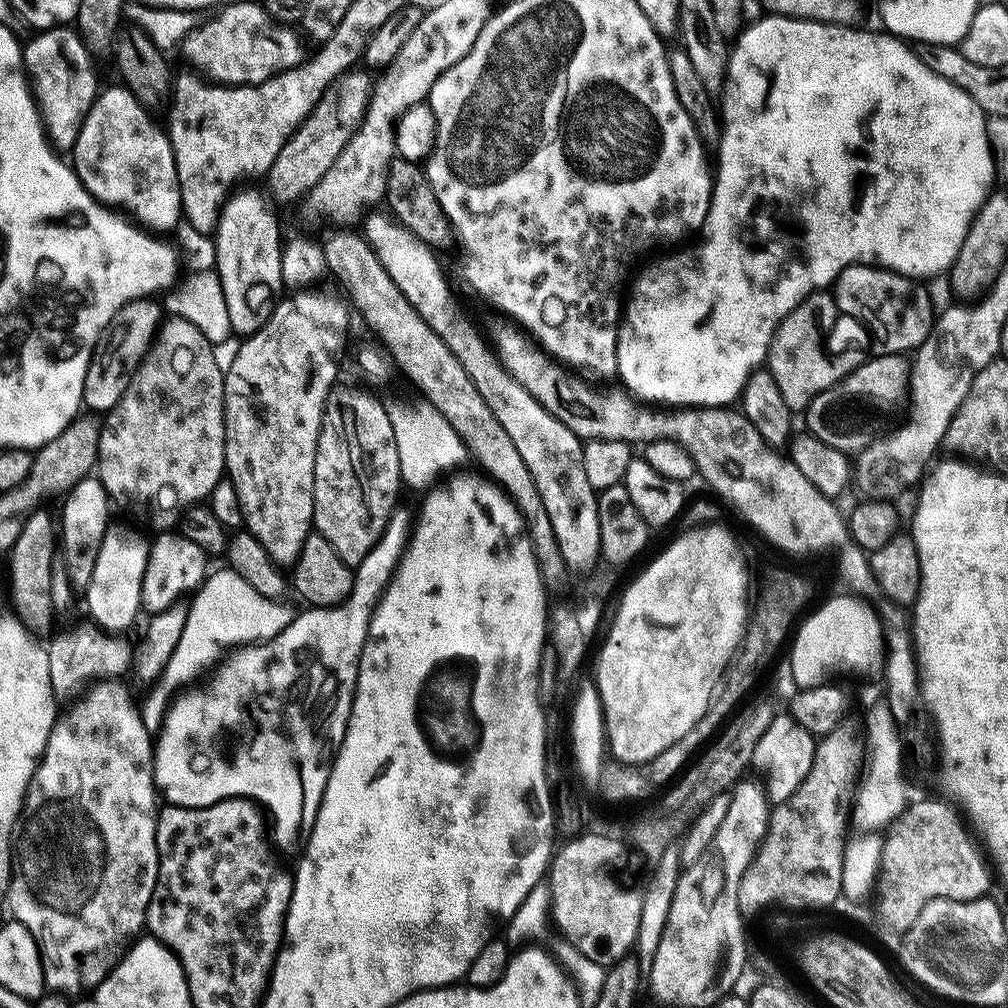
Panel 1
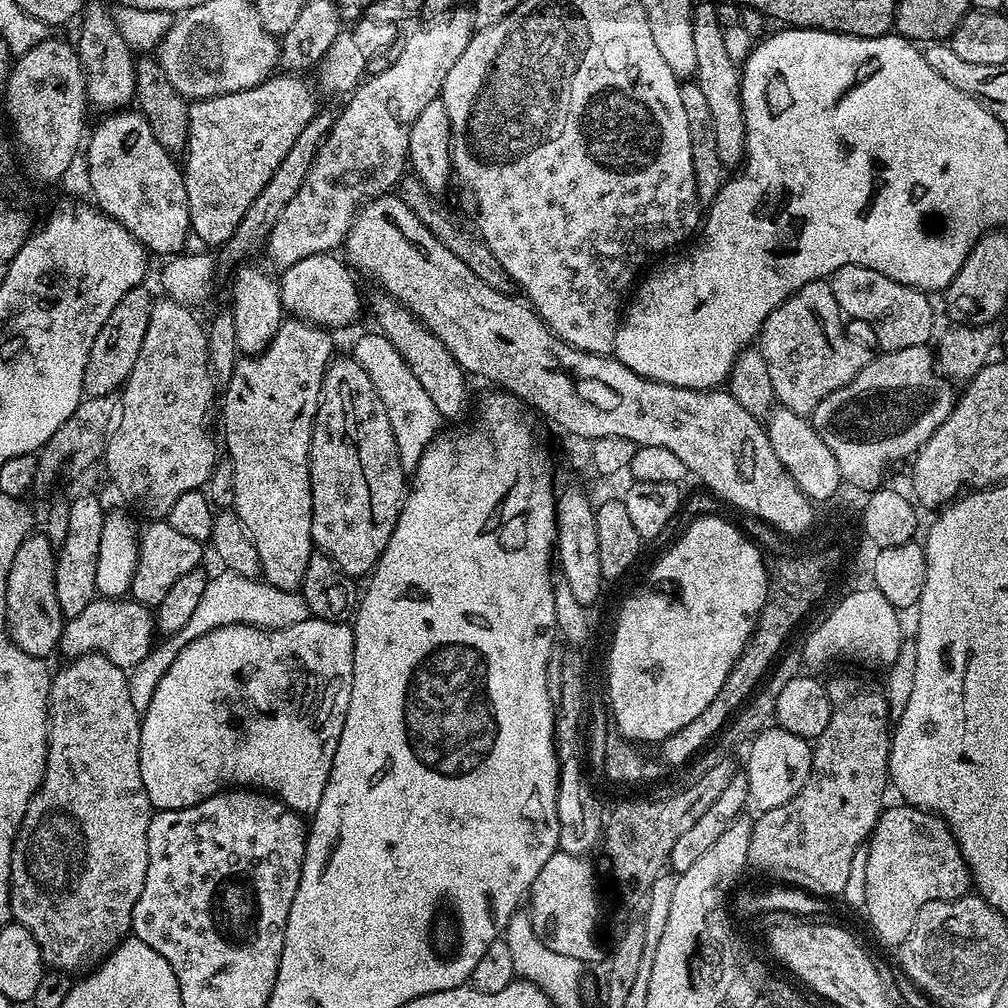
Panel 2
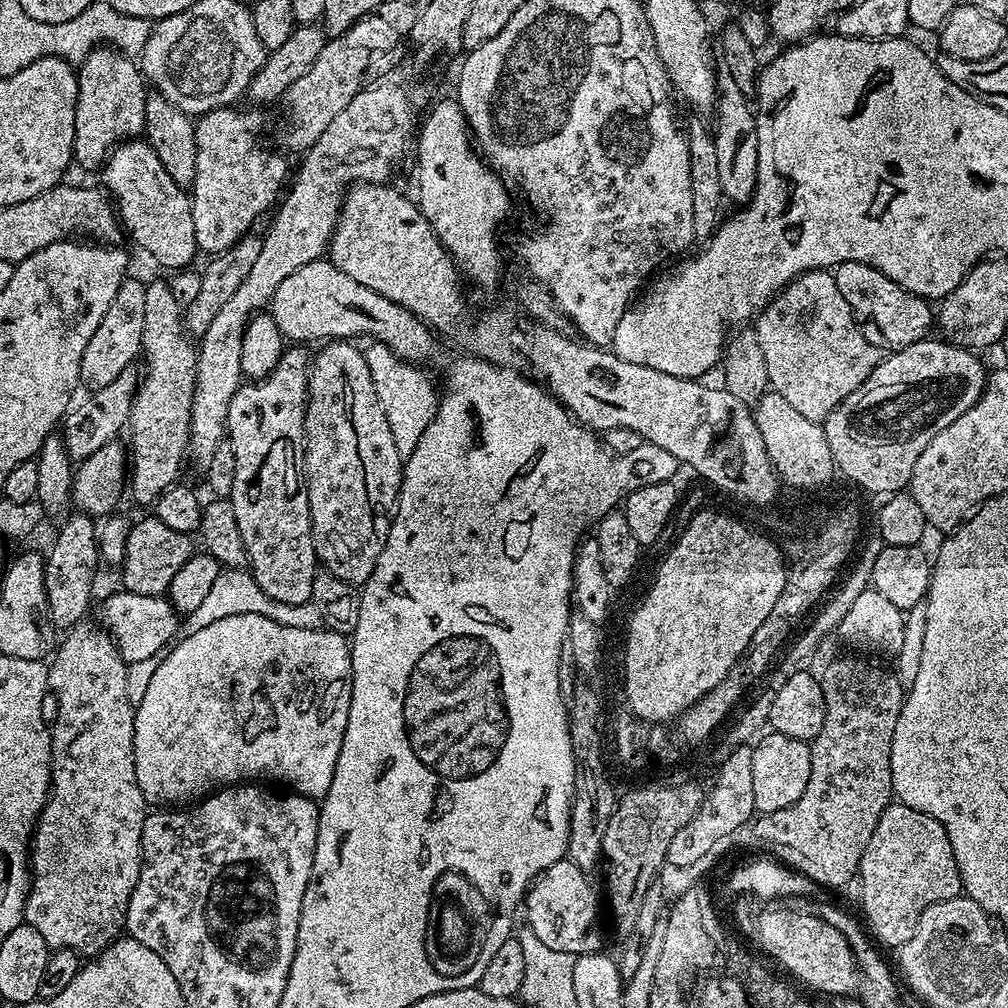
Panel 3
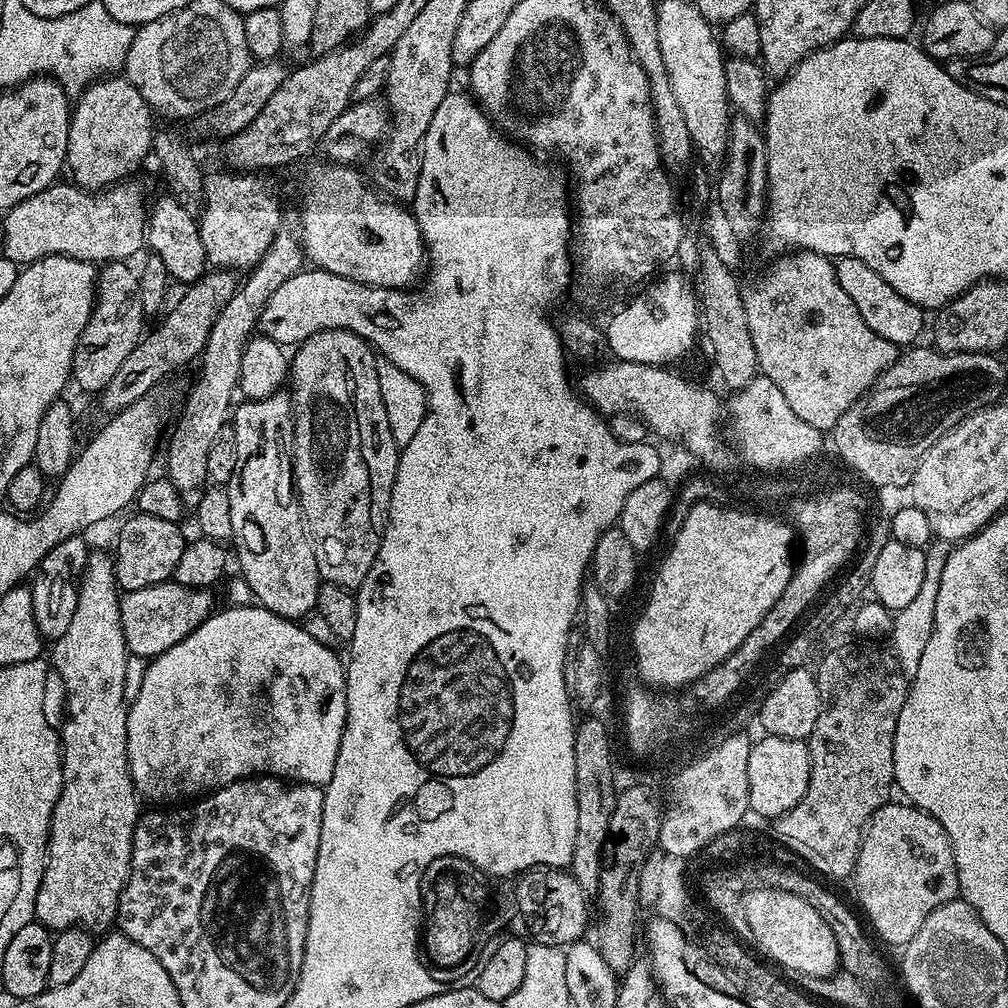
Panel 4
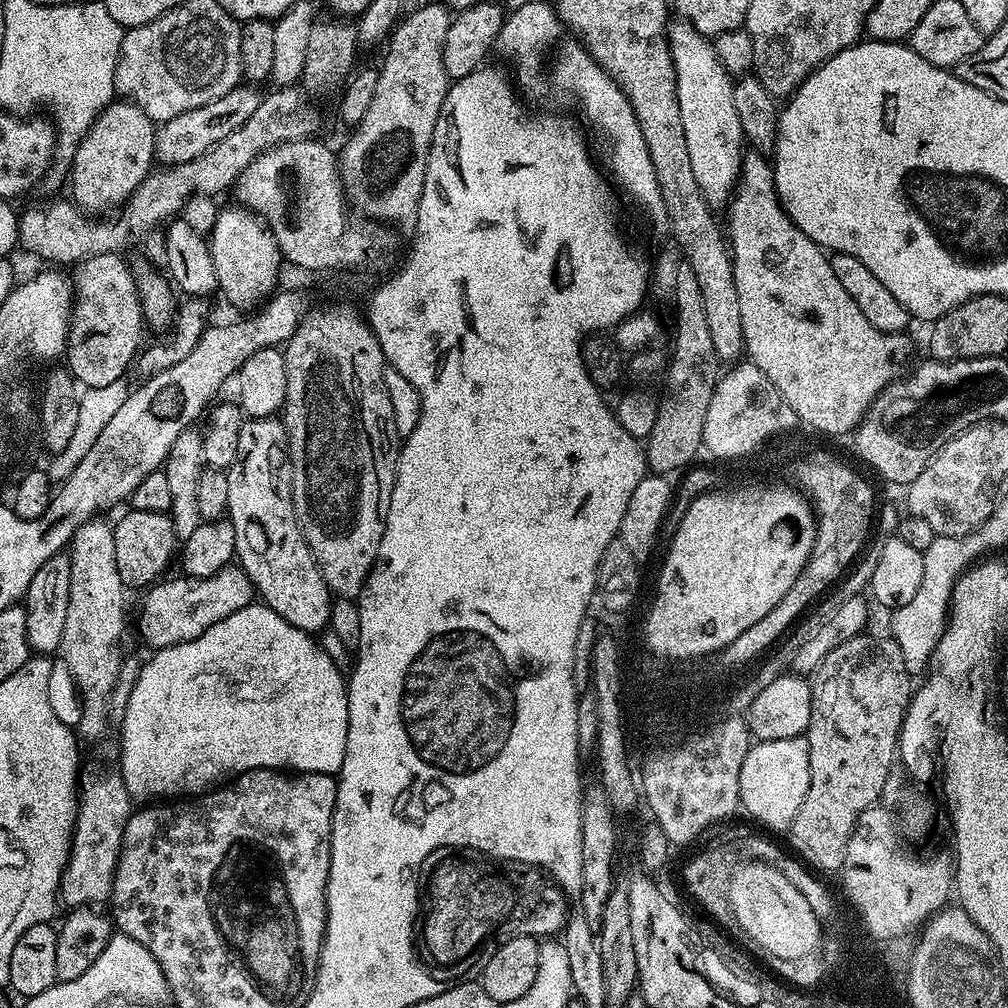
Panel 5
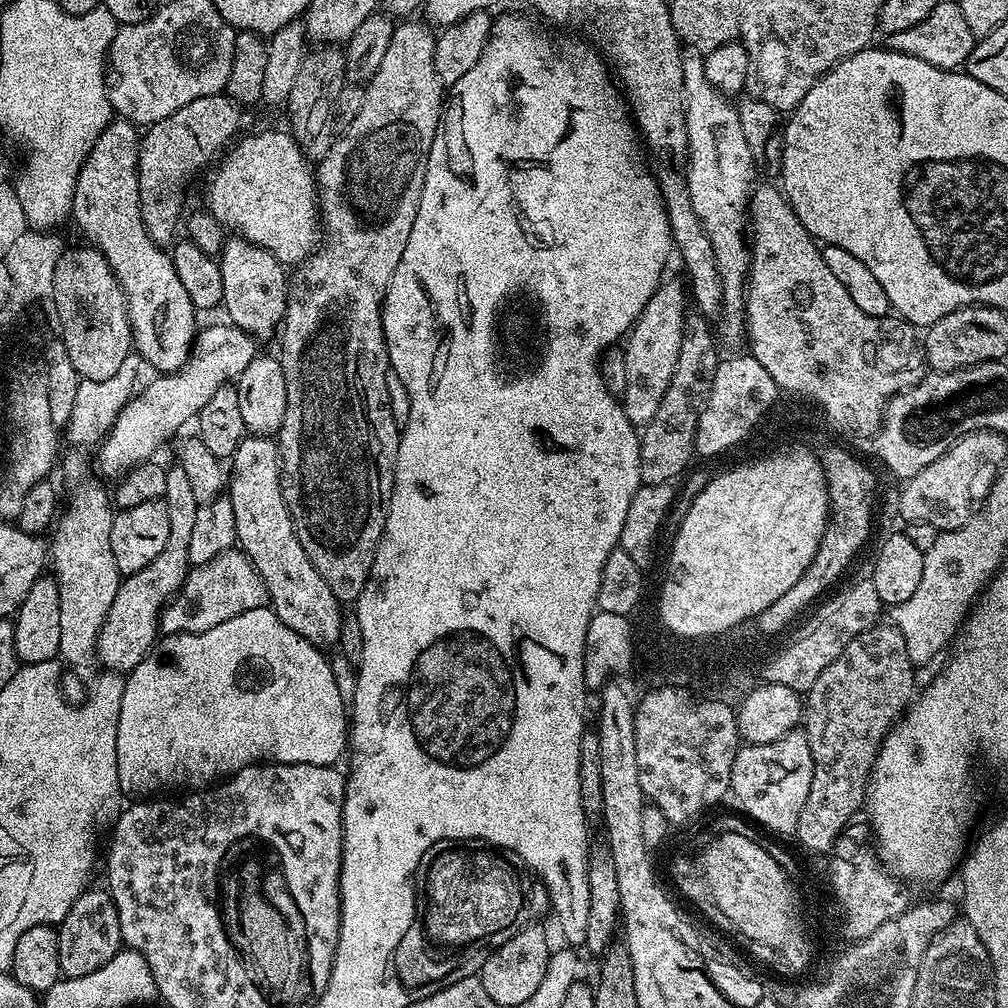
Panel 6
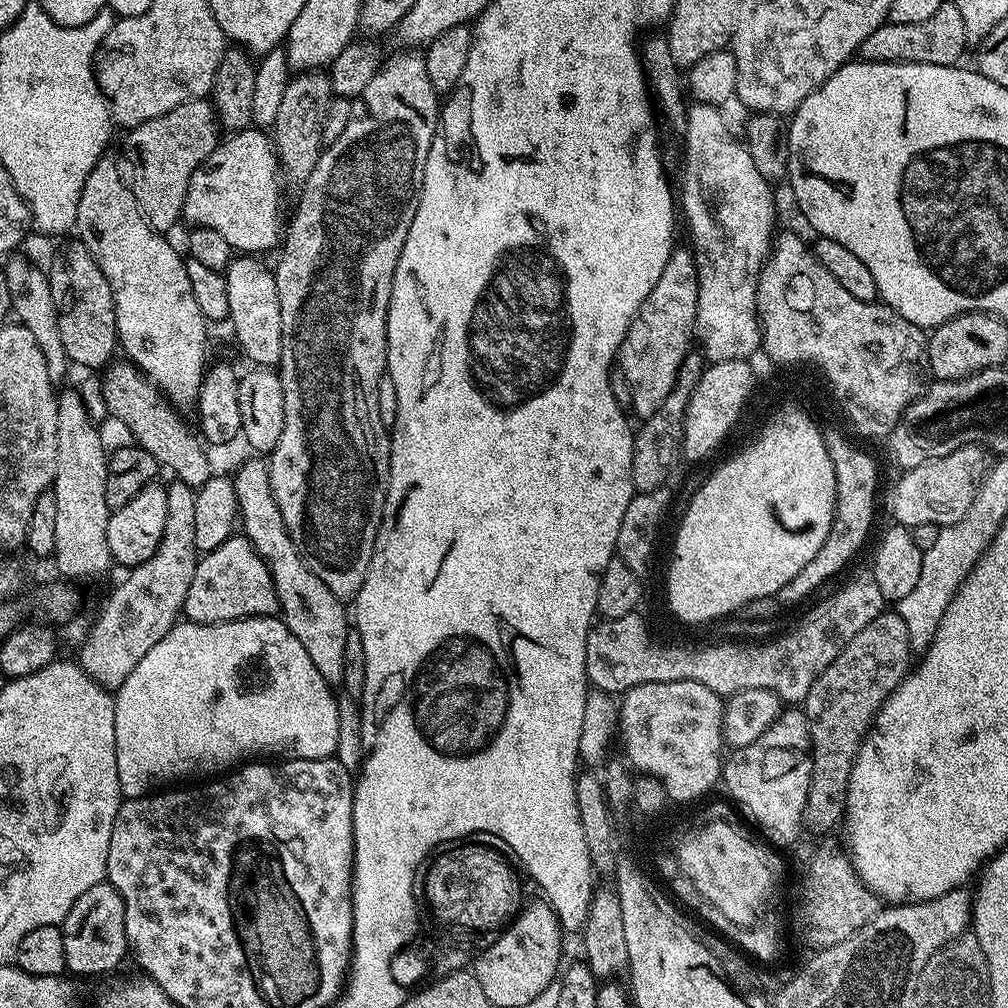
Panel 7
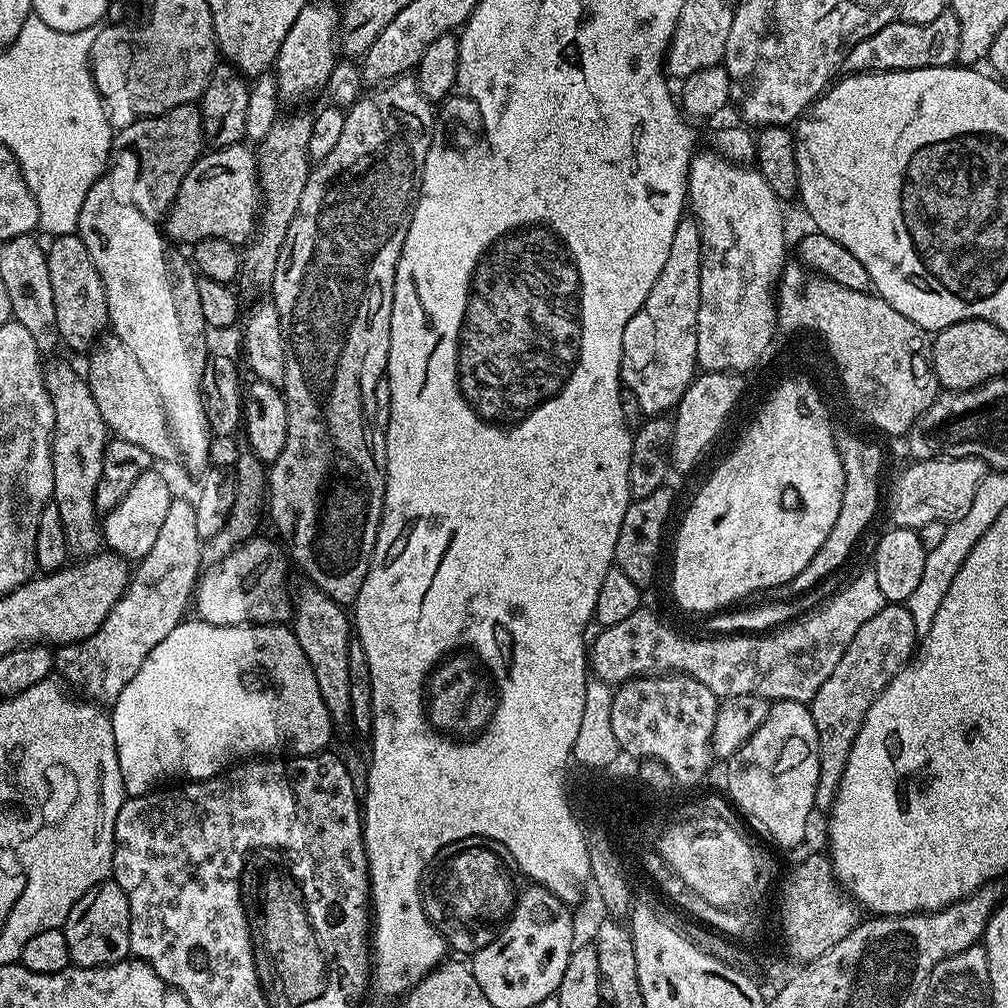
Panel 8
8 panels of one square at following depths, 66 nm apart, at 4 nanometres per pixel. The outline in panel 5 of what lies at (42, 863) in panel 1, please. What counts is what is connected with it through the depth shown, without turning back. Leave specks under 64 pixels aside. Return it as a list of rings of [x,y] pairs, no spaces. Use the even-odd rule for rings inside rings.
[[[93,518],[79,528],[72,536],[70,545],[70,606],[66,608],[66,627],[62,630],[62,642],[58,649],[58,656],[64,659],[64,664],[68,667],[68,672],[72,675],[74,683],[80,687],[80,704],[84,707],[84,717],[80,720],[80,728],[78,727],[78,736],[81,741],[96,740],[104,732],[109,720],[108,703],[110,702],[110,694],[114,690],[114,686],[118,682],[118,674],[122,663],[122,655],[120,656],[120,635],[124,632],[124,592],[126,593],[126,585],[122,582],[122,574],[118,574],[118,558],[114,558],[114,534],[112,533],[113,525],[103,524],[103,519]],[[92,768],[83,773],[78,784],[78,803],[76,805],[76,825],[72,827],[72,848],[68,851],[68,865],[60,879],[59,899],[68,903],[69,909],[85,906],[100,906],[111,897],[114,874],[118,866],[120,848],[124,844],[126,822],[134,811],[134,797],[126,790],[124,780],[119,771],[103,772],[100,768]]]

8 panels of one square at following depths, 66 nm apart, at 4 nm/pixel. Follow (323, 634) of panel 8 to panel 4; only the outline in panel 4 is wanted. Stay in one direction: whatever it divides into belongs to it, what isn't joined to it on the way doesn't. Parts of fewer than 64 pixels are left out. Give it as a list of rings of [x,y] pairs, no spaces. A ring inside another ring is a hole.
[[[287,391],[275,392],[272,396],[267,396],[261,400],[245,399],[235,405],[234,411],[230,416],[230,431],[232,440],[238,450],[238,462],[234,466],[234,474],[226,486],[228,497],[230,498],[230,526],[232,527],[231,543],[236,544],[234,548],[234,560],[240,563],[239,575],[248,583],[253,597],[263,607],[268,608],[274,614],[278,614],[283,620],[303,621],[305,618],[316,612],[318,602],[318,590],[321,586],[320,571],[314,558],[312,543],[308,541],[308,533],[304,530],[304,516],[300,513],[300,501],[296,499],[296,486],[292,479],[292,397]]]

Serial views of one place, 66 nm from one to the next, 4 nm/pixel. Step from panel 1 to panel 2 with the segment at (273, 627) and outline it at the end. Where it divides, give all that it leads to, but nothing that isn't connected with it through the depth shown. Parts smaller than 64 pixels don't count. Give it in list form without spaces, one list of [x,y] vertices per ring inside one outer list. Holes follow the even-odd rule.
[[[220,570],[217,576],[209,579],[206,590],[198,602],[198,610],[190,614],[190,622],[182,626],[175,636],[169,636],[163,642],[157,643],[147,654],[142,662],[138,662],[128,672],[128,689],[130,690],[130,702],[138,706],[146,706],[158,682],[170,670],[174,658],[190,642],[202,638],[215,628],[230,626],[231,624],[248,624],[251,628],[289,628],[298,626],[298,622],[306,622],[312,616],[310,606],[306,606],[306,598],[300,592],[286,592],[278,590],[259,579],[251,580],[242,574],[234,574],[227,570]]]

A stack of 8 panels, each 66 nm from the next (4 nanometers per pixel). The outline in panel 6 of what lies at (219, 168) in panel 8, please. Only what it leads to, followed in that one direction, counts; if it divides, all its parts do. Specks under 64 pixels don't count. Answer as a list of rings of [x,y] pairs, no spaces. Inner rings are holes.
[[[287,131],[256,132],[234,148],[219,161],[220,169],[213,174],[212,181],[208,184],[206,211],[214,214],[214,218],[218,218],[218,222],[229,233],[262,246],[274,254],[274,258],[278,258],[281,264],[300,264],[316,251],[322,240],[322,221],[318,215],[318,189],[313,165],[300,151],[296,139]]]

